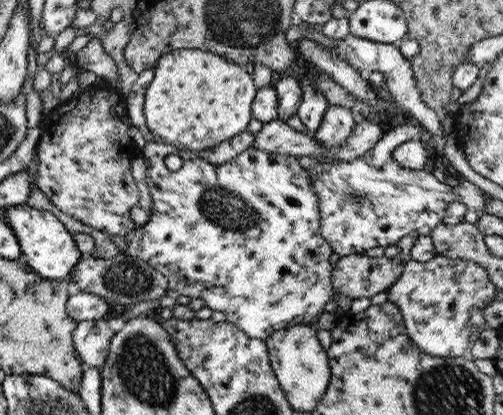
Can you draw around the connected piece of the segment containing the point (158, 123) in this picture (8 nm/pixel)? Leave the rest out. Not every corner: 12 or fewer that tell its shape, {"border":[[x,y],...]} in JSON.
{"border":[[199,49],[159,57],[145,127],[200,152],[244,131],[243,66]]}

